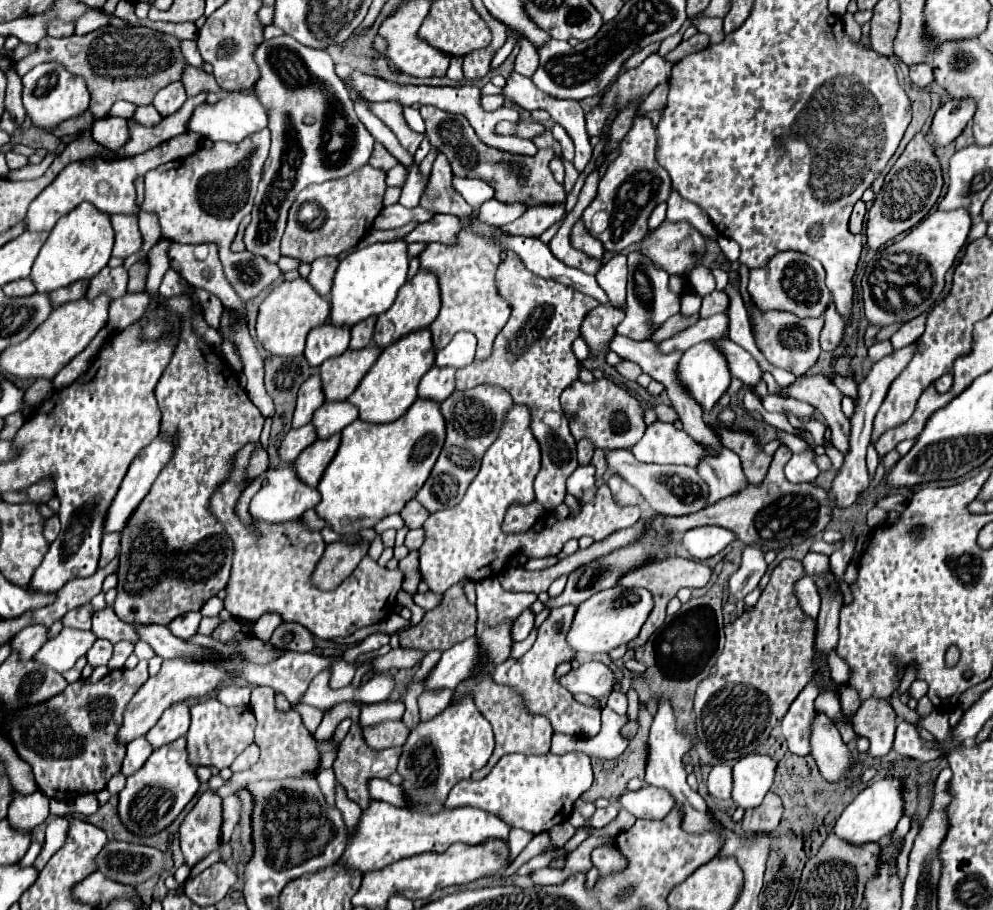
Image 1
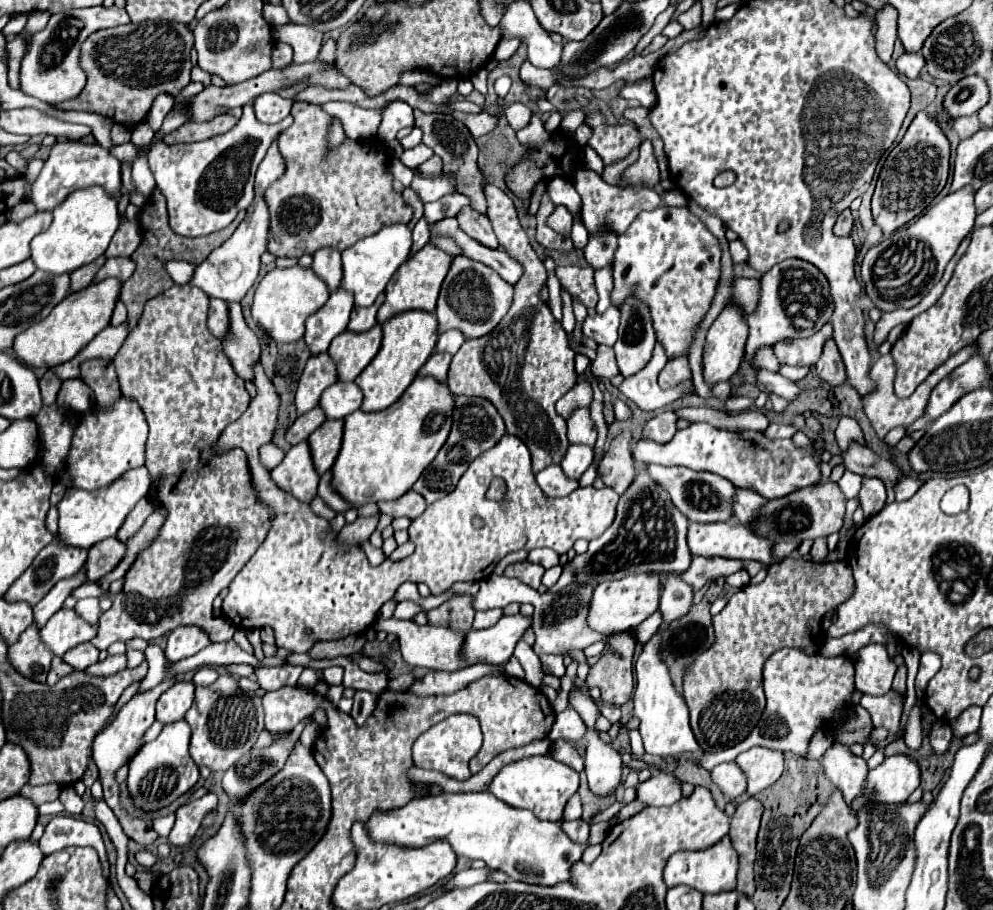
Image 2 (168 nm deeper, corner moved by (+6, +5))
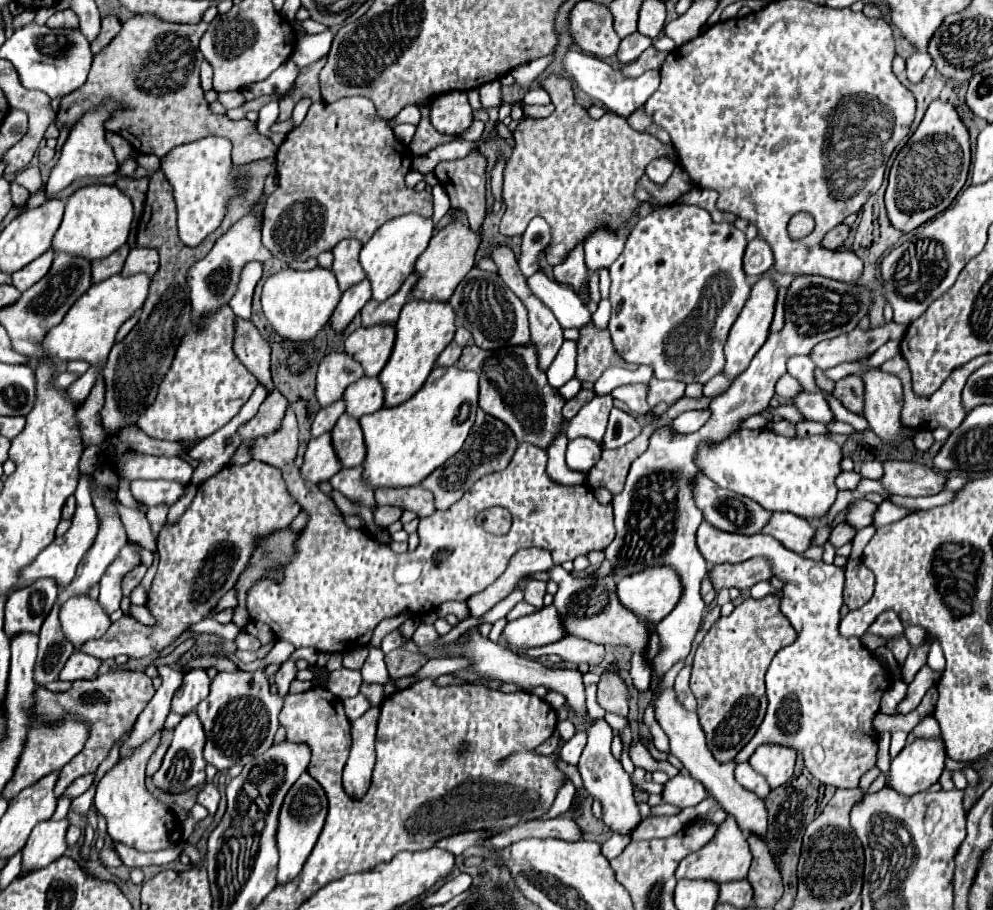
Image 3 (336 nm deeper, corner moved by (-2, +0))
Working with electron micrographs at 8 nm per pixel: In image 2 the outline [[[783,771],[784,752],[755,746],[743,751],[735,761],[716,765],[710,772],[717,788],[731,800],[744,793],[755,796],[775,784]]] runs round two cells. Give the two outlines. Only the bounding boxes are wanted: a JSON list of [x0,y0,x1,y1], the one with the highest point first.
[[734,746,784,796],[710,761,746,800]]

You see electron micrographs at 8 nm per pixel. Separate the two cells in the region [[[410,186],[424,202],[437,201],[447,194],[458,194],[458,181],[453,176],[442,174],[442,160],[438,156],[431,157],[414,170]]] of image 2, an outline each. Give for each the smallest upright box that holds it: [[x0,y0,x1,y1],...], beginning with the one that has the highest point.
[[416,156,442,178],[410,170,458,202]]

